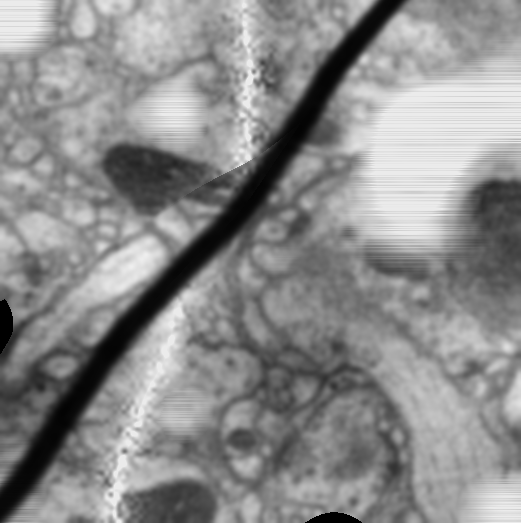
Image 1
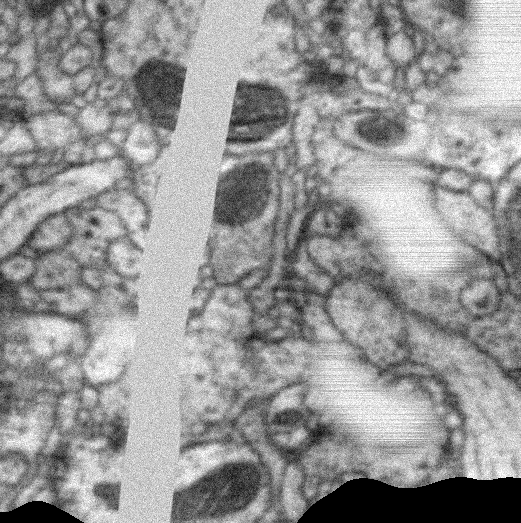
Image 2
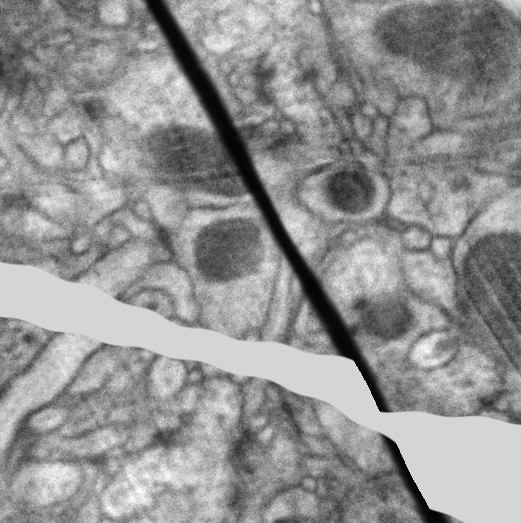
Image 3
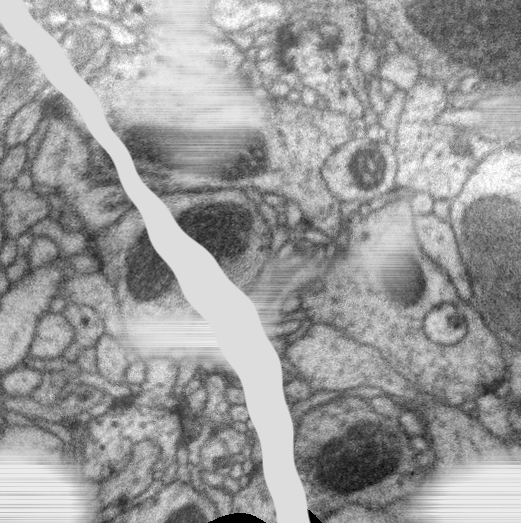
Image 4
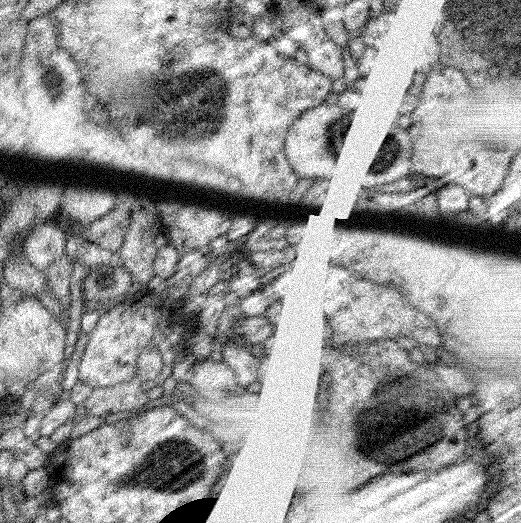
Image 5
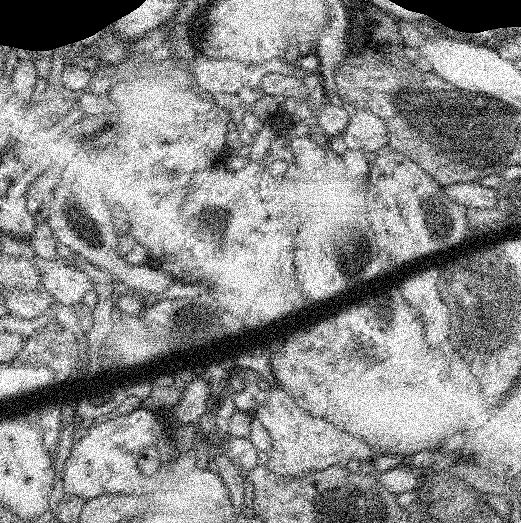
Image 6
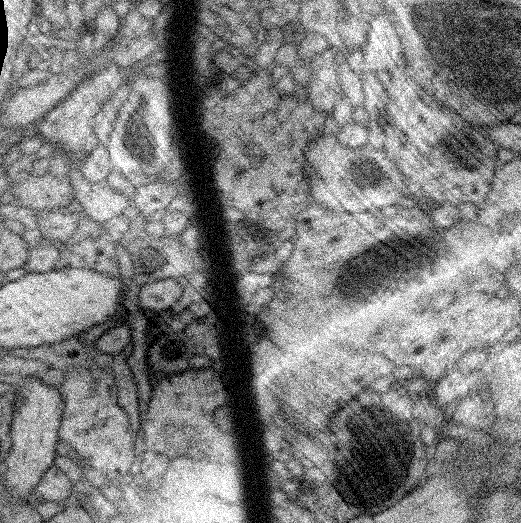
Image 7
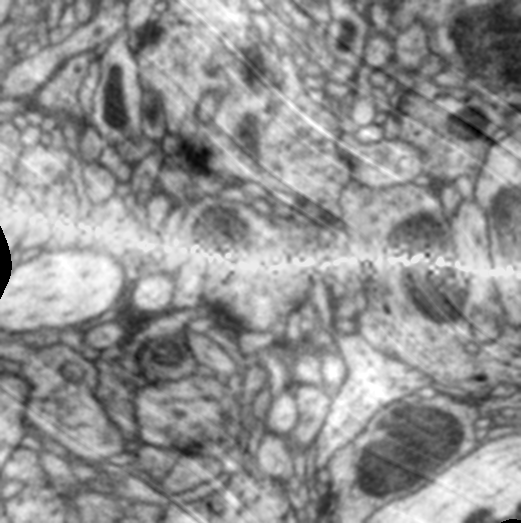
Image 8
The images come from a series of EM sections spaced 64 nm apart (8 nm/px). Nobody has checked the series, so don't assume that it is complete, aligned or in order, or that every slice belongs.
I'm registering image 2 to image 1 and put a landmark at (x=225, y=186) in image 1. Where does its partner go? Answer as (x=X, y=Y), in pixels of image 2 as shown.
(x=242, y=123)

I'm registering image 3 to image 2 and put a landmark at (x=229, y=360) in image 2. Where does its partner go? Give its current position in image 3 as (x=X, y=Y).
(x=223, y=468)

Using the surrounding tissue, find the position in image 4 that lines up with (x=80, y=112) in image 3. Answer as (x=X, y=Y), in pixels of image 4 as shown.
(x=35, y=110)

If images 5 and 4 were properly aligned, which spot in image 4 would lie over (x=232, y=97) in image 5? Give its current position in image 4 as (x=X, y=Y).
(x=271, y=143)

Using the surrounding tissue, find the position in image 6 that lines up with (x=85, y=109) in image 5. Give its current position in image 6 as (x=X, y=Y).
(x=123, y=253)

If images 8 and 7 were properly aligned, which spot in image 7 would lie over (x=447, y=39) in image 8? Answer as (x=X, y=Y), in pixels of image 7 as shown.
(x=414, y=32)

